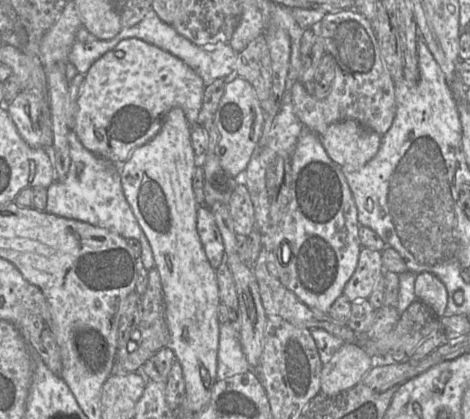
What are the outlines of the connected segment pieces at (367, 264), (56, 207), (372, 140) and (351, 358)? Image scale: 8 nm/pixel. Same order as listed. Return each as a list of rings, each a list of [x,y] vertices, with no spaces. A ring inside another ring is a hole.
[[[362,247],[357,267],[345,285],[343,295],[351,303],[368,299],[383,273],[381,251]]]
[[[70,129],[68,133],[70,147],[70,167],[64,181],[54,181],[47,188],[47,213],[89,223],[118,233],[124,239],[136,239],[141,246],[140,259],[143,267],[150,270],[155,267],[151,246],[138,224],[128,204],[121,185],[120,165],[97,156],[87,150]]]
[[[342,120],[331,124],[326,132],[319,135],[329,156],[339,167],[361,168],[378,152],[382,136],[365,128],[355,120]]]
[[[345,342],[322,366],[321,392],[327,396],[354,387],[373,367],[373,358],[356,342]]]

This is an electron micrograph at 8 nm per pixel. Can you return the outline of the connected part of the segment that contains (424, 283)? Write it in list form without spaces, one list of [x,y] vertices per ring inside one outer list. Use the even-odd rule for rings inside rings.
[[[422,272],[416,275],[415,296],[430,307],[440,319],[447,307],[448,295],[443,282],[434,274]]]

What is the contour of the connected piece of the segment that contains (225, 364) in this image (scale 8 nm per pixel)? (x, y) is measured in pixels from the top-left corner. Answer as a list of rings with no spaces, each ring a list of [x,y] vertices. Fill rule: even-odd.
[[[219,322],[217,381],[252,370],[242,350],[239,331],[229,322]]]

